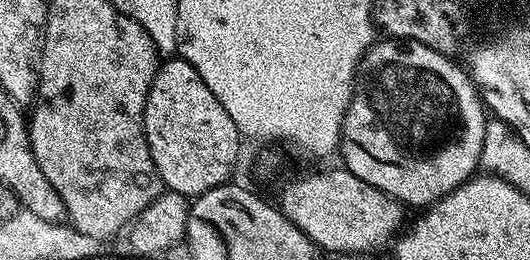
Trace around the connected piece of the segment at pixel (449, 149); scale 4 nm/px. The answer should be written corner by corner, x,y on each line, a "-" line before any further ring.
385,38
385,41
374,43
369,49
363,61
363,67
359,72
360,87
356,89
355,99
349,104
349,110
345,115
345,125
342,128
343,141
339,149
339,156
342,156
343,166
355,178
363,178
367,186
375,186
375,190
383,190
393,200
402,205
414,204
417,210
424,209
430,204
442,200
447,194
465,184
478,171
481,163
481,151
483,150
483,134
487,123
487,109
481,103
481,95
477,93
477,85
473,83
473,77
469,75
464,67
461,68
455,61
444,52
436,52
431,46
423,46
414,40
402,40

